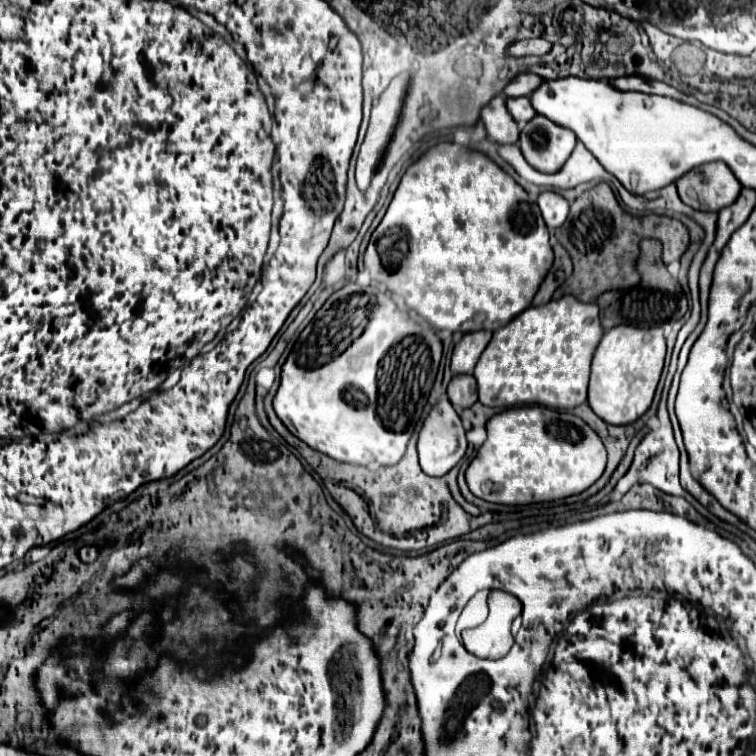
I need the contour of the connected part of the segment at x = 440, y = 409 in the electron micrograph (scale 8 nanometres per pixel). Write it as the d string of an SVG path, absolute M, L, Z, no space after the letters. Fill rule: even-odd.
M448 400L438 402L428 418L422 424L420 430L420 438L418 438L418 456L420 456L420 468L424 474L432 476L432 478L440 478L444 474L448 474L466 454L466 434L464 434L464 426L460 422L460 416L454 412L452 404Z

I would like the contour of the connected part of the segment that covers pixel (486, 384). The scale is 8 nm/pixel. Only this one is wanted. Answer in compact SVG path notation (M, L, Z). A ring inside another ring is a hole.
M562 296L558 300L550 300L548 304L526 308L526 312L518 314L506 326L494 330L490 344L482 352L482 358L474 368L474 378L478 382L478 400L484 406L494 408L538 404L556 410L568 410L580 406L586 402L590 360L602 334L604 330L598 318L598 306L578 302L574 296Z

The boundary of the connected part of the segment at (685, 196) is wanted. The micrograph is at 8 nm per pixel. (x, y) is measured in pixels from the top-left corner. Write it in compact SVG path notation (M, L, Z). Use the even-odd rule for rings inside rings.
M724 162L702 164L676 182L684 204L702 212L718 212L738 198L742 184Z

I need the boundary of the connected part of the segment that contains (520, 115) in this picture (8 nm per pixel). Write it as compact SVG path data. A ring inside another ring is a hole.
M526 96L506 100L506 108L508 108L508 112L512 114L512 118L518 122L518 126L524 126L528 120L532 120L532 118L536 116L536 112L534 112L534 108L530 106L530 100L528 100Z

